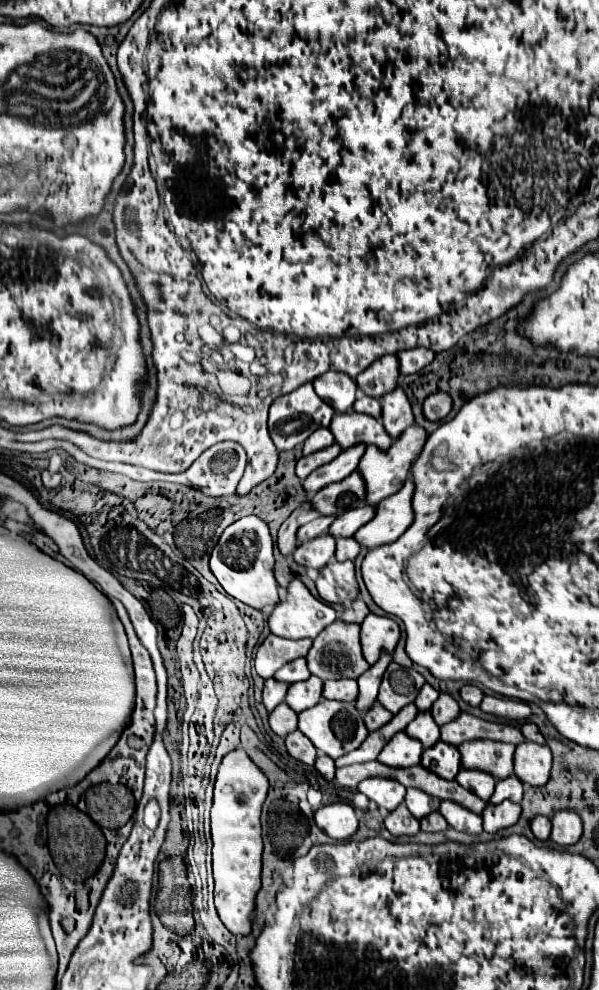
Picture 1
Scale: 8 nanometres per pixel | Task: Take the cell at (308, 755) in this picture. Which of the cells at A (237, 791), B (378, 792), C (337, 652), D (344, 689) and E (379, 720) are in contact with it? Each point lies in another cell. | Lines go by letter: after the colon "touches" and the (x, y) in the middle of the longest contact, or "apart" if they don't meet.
A: apart
B: apart
C: apart
D: apart
E: apart

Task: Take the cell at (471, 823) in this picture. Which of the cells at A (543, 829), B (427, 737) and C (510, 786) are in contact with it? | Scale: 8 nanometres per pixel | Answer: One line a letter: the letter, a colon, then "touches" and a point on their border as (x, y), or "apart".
A: apart
B: apart
C: apart

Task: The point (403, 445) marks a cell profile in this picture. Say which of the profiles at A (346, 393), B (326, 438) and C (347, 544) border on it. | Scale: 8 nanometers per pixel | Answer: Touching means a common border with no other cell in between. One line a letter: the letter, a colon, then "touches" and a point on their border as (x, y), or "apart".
A: apart
B: apart
C: apart

